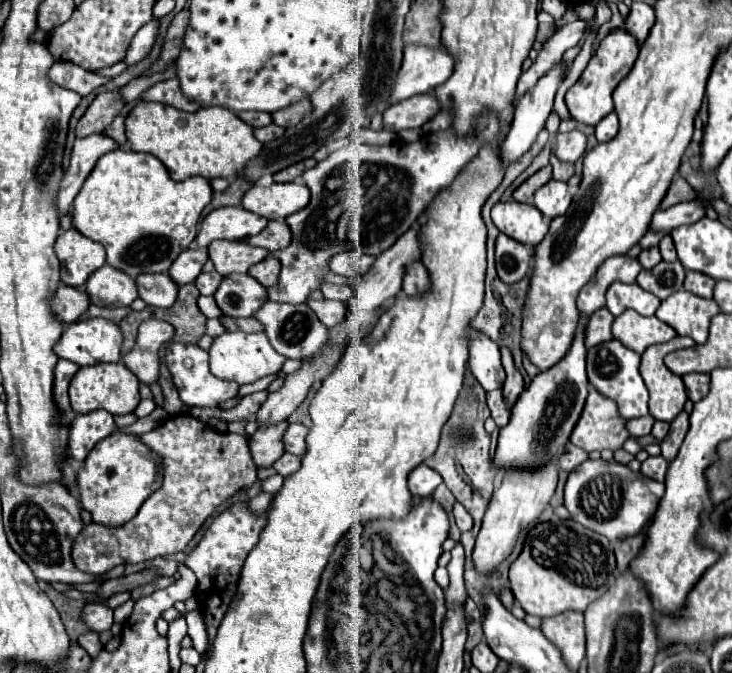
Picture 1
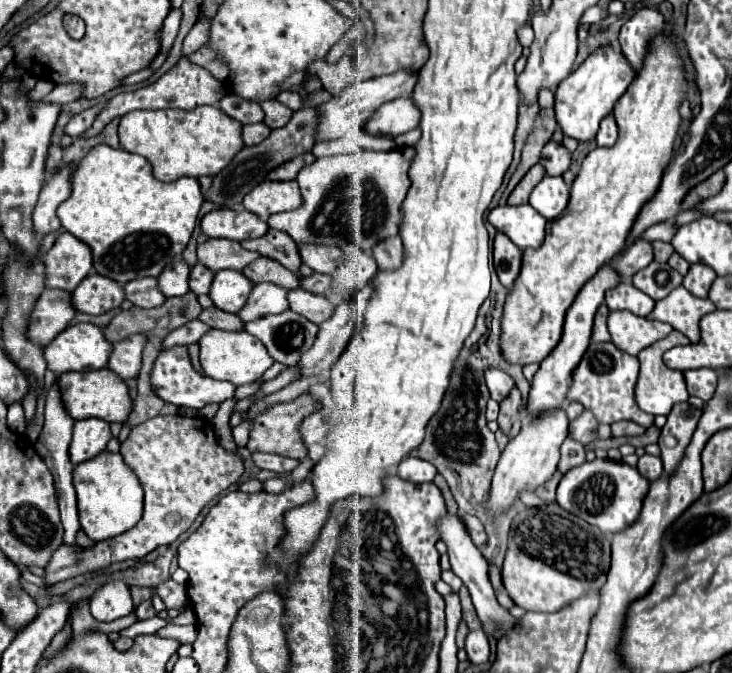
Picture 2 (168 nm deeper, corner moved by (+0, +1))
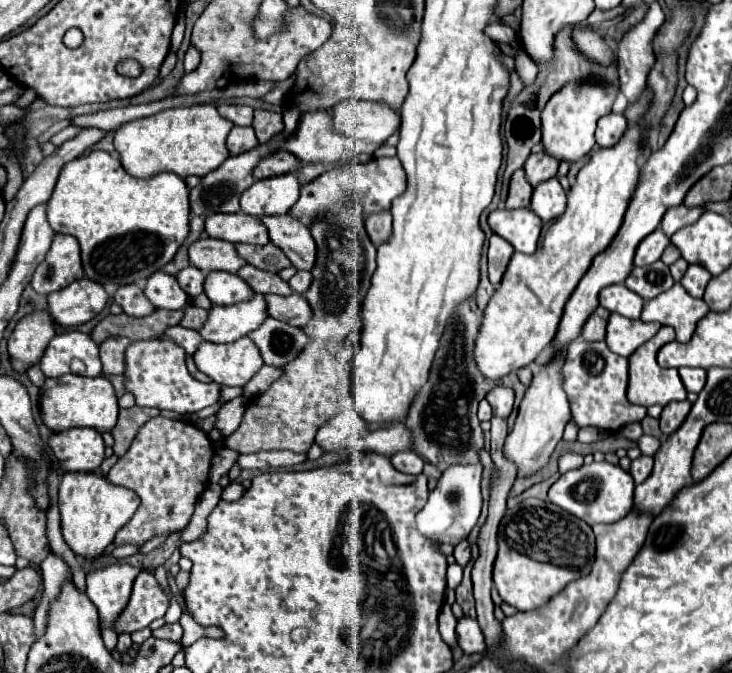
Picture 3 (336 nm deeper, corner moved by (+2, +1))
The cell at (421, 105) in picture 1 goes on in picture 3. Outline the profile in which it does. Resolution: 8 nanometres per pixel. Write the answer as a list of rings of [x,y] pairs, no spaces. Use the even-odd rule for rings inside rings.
[[[348,98],[330,108],[334,132],[348,140],[385,142],[396,132],[398,112],[382,102],[359,101]]]

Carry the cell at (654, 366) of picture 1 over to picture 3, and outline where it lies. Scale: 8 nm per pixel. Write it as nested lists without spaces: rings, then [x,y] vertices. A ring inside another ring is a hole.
[[[662,326],[660,332],[656,332],[656,336],[652,336],[652,340],[648,340],[648,344],[642,344],[630,358],[628,358],[628,400],[632,404],[640,404],[640,406],[652,406],[652,404],[660,404],[666,406],[672,400],[684,400],[686,398],[686,388],[678,376],[678,370],[670,370],[670,368],[660,368],[656,362],[656,354],[662,348],[662,344],[672,342],[674,336],[674,328],[670,326]]]

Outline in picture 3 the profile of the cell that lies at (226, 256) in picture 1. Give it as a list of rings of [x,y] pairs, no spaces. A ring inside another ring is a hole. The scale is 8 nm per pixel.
[[[210,236],[200,238],[190,246],[188,258],[190,258],[190,264],[196,266],[198,270],[202,270],[204,274],[208,274],[212,270],[226,270],[226,272],[236,274],[240,270],[240,266],[244,266],[244,260],[240,260],[240,256],[236,256],[234,244],[216,240]]]

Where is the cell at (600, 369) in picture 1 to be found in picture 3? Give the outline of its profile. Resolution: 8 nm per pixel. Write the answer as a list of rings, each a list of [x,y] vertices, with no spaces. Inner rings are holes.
[[[576,338],[568,344],[564,362],[564,390],[572,408],[572,422],[578,428],[594,426],[606,432],[618,432],[626,424],[640,422],[646,416],[646,408],[628,402],[626,384],[628,360],[610,352],[606,342],[586,342]]]

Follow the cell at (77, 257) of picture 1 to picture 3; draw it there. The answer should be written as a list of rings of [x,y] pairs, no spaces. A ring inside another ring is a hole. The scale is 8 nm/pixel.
[[[56,234],[46,258],[38,264],[32,276],[32,288],[38,294],[48,296],[50,292],[62,290],[84,276],[80,264],[80,246],[74,236]]]

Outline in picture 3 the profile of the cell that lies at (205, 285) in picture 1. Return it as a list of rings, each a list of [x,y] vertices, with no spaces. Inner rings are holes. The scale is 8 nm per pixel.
[[[188,266],[184,270],[180,270],[176,274],[176,280],[180,284],[180,288],[190,296],[198,296],[202,292],[202,284],[204,284],[204,274],[196,268],[196,266]]]

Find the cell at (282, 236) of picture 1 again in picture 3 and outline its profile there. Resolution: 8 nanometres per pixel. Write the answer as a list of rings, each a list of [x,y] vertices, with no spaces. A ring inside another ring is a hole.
[[[236,244],[236,252],[240,258],[244,258],[250,266],[266,270],[266,272],[280,272],[282,268],[290,268],[290,260],[276,248],[274,244],[266,246],[250,246],[250,244]]]

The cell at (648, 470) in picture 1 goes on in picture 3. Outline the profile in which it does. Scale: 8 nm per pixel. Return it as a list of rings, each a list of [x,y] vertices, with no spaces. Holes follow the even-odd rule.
[[[640,456],[640,458],[632,460],[630,474],[632,474],[632,478],[634,478],[636,484],[642,484],[642,482],[650,476],[650,472],[652,472],[652,464],[654,464],[654,460],[652,460],[650,456]]]

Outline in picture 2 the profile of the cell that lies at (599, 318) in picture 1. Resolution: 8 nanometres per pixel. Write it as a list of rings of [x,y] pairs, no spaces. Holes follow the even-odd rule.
[[[602,304],[596,312],[596,318],[594,318],[594,330],[592,330],[592,342],[608,342],[610,340],[610,332],[608,332],[608,326],[606,326],[606,320],[608,320],[608,306]]]

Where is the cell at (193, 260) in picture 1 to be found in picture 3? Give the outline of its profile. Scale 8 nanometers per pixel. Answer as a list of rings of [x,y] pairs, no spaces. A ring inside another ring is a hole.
[[[154,272],[146,282],[144,294],[154,308],[182,310],[188,304],[188,294],[176,284],[176,278],[168,276],[166,272]]]

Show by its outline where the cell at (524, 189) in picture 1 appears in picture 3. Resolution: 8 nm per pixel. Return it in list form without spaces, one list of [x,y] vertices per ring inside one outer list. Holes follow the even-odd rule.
[[[516,170],[510,178],[510,190],[506,198],[506,208],[526,208],[530,204],[532,186],[524,180],[524,170]]]

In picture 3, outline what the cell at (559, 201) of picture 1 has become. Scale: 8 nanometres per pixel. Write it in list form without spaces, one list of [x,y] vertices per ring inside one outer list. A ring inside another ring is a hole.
[[[556,178],[546,180],[534,188],[530,208],[536,216],[540,216],[544,222],[550,222],[564,214],[566,210],[566,194]]]

